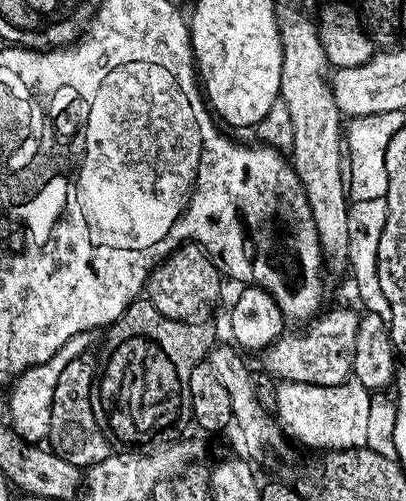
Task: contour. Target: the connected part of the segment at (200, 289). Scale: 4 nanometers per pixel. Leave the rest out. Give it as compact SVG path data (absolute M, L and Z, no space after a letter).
M184 242L147 276L145 298L165 318L194 321L219 300L221 273L207 253L194 242Z

